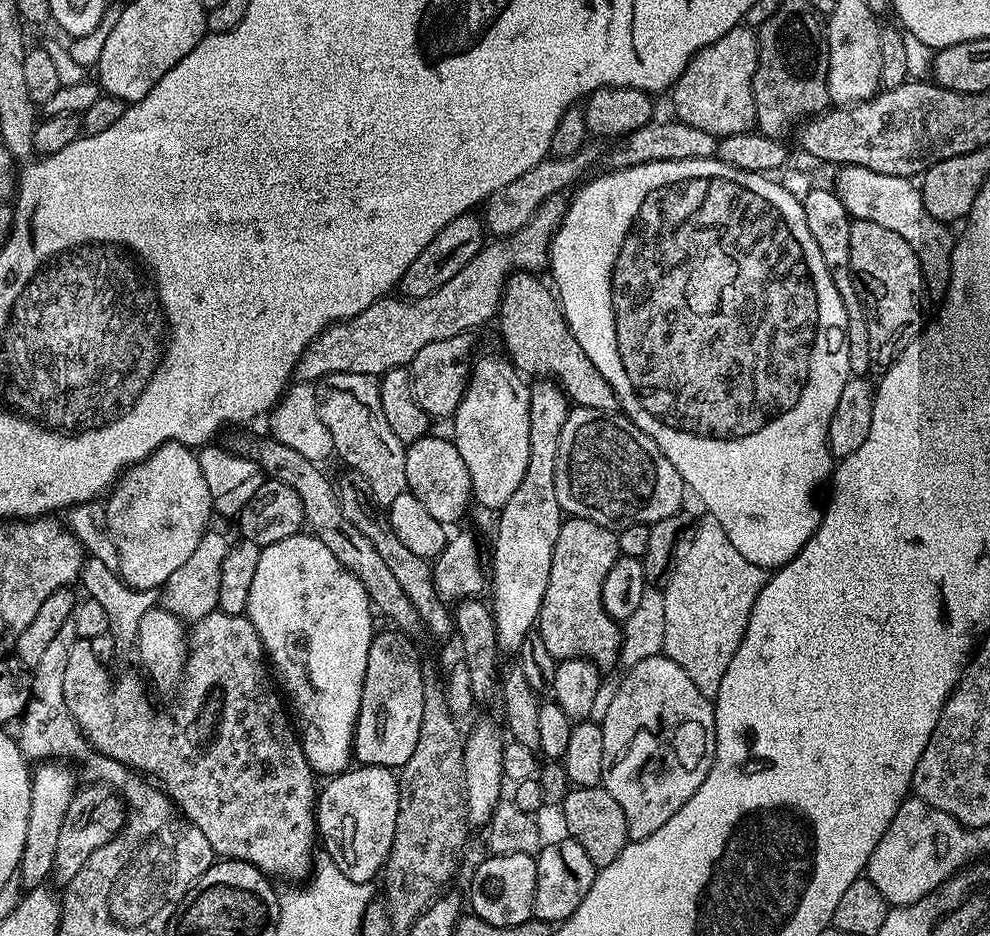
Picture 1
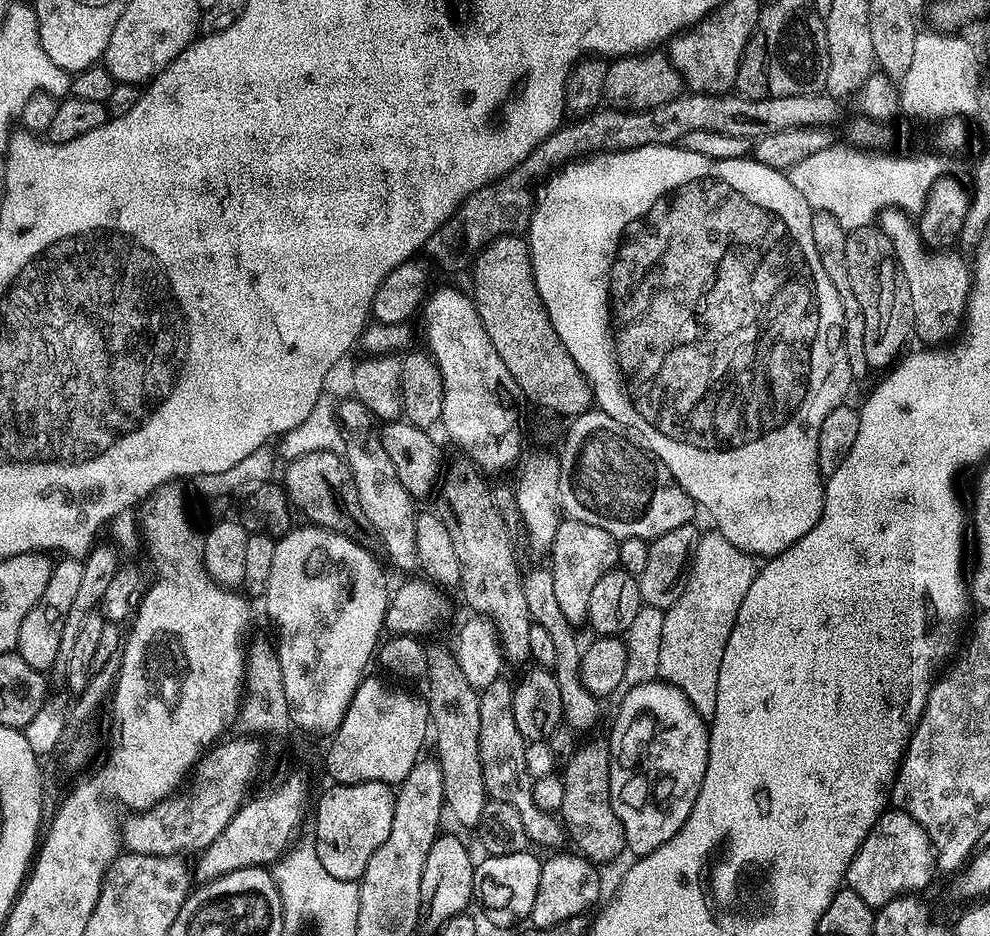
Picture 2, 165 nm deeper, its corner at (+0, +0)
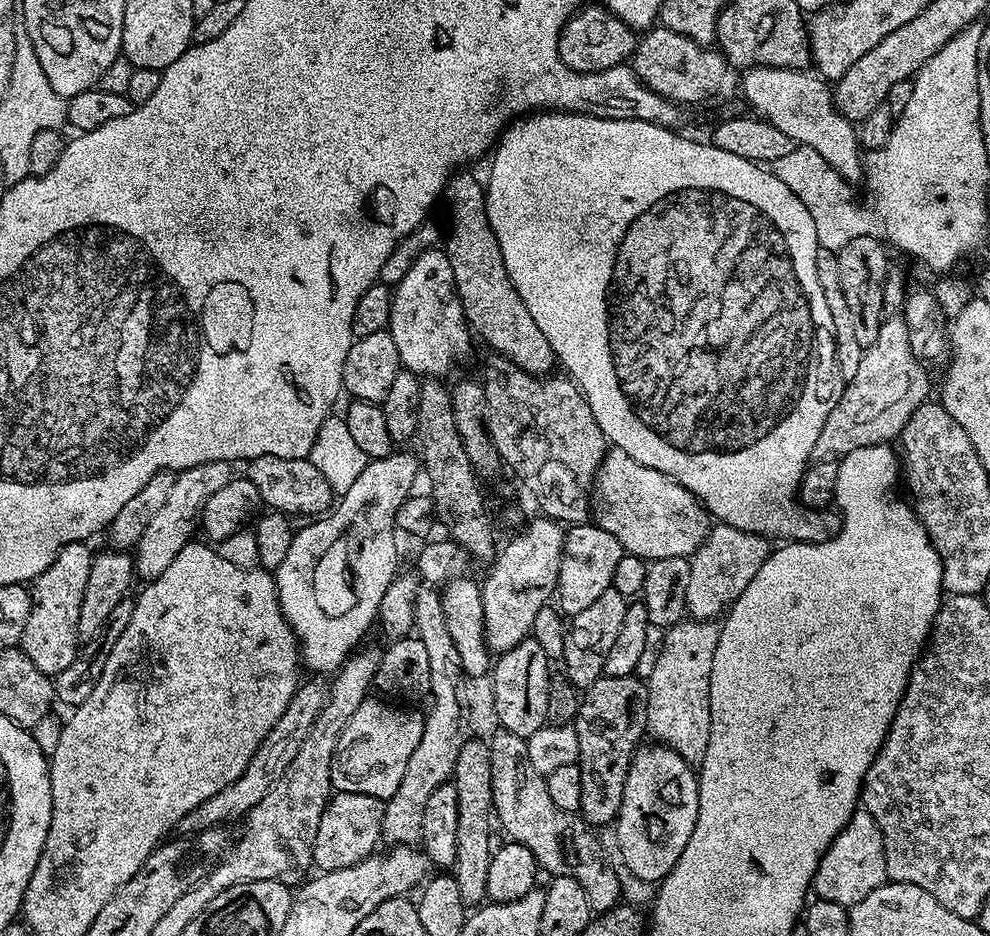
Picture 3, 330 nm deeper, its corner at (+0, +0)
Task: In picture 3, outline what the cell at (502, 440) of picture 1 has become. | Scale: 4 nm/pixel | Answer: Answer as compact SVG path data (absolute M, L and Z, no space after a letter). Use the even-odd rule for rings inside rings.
M439 247L426 250L406 270L402 282L394 285L387 331L394 338L394 346L398 346L401 365L421 378L447 377L452 364L471 354L474 336L465 320L444 250Z

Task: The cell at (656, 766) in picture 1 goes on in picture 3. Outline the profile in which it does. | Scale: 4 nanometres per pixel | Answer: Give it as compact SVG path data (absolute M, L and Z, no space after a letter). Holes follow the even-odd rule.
M659 742L650 744L649 748L637 747L632 754L626 786L622 790L620 815L616 817L614 827L618 834L620 856L626 858L626 866L630 866L642 882L659 882L674 870L674 862L682 858L682 850L686 850L686 842L690 842L690 834L694 834L694 822L698 822L700 782L697 769L673 748L665 748Z

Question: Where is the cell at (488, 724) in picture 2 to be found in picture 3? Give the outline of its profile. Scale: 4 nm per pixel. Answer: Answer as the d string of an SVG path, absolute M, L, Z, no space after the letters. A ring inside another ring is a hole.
M496 730L487 741L490 754L492 807L499 827L513 844L526 846L534 854L537 865L552 876L574 878L590 902L593 913L609 912L621 903L618 874L610 867L608 855L600 844L599 835L584 821L584 817L561 810L546 790L546 778L530 766L528 741L518 734Z

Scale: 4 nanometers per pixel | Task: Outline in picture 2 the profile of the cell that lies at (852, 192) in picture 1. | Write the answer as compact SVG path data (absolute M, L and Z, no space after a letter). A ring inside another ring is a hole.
M892 214L882 224L886 238L894 246L896 263L900 265L900 274L908 286L912 303L912 323L915 339L920 339L924 346L940 344L948 340L956 331L961 331L969 310L970 297L974 291L974 272L964 265L962 259L950 255L947 251L938 250L924 258L926 248L921 241L920 232L915 223L906 221L903 215Z

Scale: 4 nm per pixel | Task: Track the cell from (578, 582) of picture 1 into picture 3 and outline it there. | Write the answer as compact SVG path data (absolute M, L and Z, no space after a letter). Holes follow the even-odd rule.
M585 522L583 524L571 525L564 533L564 549L560 555L560 565L558 566L558 582L556 583L555 599L558 601L558 607L561 613L575 614L586 610L586 606L592 605L595 600L607 588L612 587L614 570L618 567L618 562L626 555L624 547L606 530L602 530L595 522Z

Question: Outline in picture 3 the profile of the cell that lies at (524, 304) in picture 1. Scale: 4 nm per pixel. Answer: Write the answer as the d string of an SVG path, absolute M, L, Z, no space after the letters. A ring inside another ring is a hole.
M458 170L447 180L442 202L446 204L451 224L446 232L444 251L469 327L480 334L497 355L506 357L520 369L537 378L549 375L555 369L557 358L506 272L497 236L485 212L483 185L479 185L468 170Z

